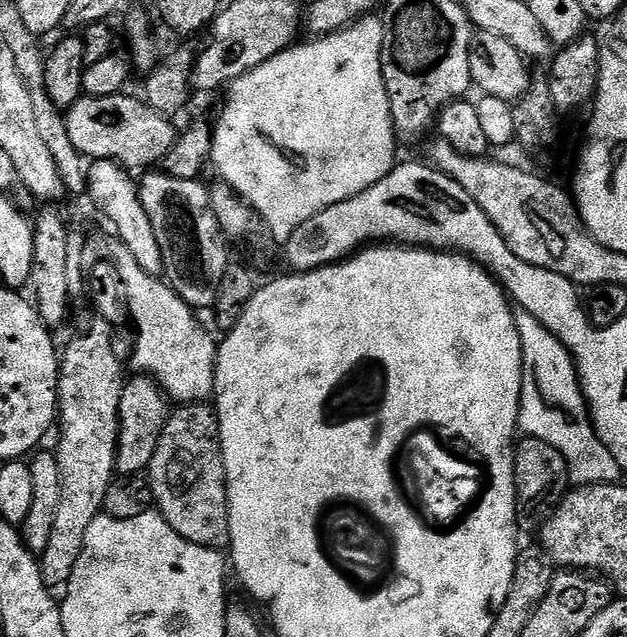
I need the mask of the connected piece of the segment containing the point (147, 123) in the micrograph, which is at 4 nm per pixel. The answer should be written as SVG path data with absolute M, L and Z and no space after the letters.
M86 94L80 96L79 101L72 108L66 109L65 112L69 138L73 142L73 146L77 146L79 153L92 161L112 160L115 164L120 164L128 170L134 170L134 168L154 169L165 158L165 154L169 154L169 150L175 144L177 128L171 125L172 121L168 117L153 110L140 97L138 100L135 96L127 95L120 94L118 96L106 96L105 98Z

